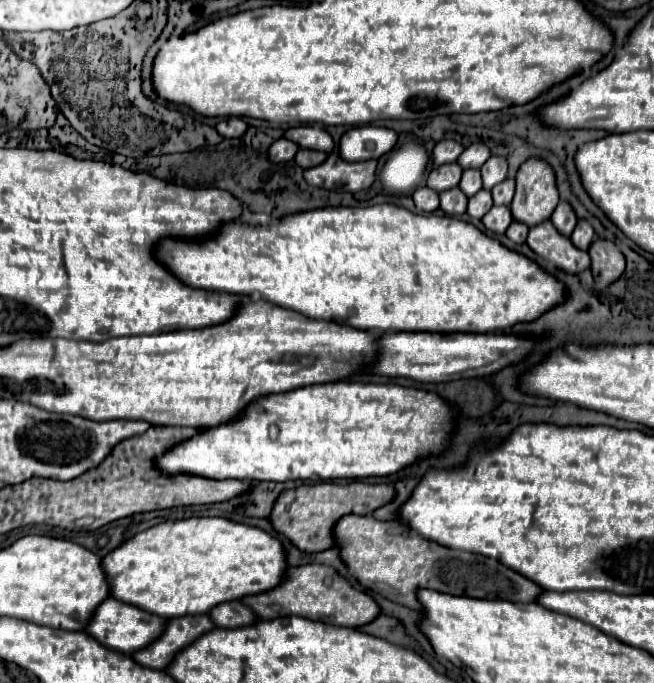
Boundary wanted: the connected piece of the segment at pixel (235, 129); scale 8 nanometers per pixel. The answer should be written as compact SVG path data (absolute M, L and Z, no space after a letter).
M226 118L216 124L216 130L224 138L238 138L246 132L246 124L240 118Z

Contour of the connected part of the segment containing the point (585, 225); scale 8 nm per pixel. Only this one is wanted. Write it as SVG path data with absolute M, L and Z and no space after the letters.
M578 220L574 232L572 232L572 242L580 248L580 250L588 250L590 242L592 242L592 236L594 236L594 228L588 220Z

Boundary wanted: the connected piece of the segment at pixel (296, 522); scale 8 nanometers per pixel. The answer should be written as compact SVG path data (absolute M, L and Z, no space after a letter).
M324 482L324 484L310 484L300 486L296 490L286 490L274 504L272 510L272 524L278 532L290 538L300 550L304 552L322 552L334 548L334 526L346 514L372 514L376 508L392 502L396 490L386 484L364 484L352 482L346 486Z

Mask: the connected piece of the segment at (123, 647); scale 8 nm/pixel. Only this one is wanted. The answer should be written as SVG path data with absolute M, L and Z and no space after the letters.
M108 598L94 612L94 618L88 624L86 632L90 636L94 636L100 644L104 644L106 648L112 648L112 650L118 650L124 654L132 654L132 650L140 650L140 646L148 646L148 642L152 642L152 638L156 638L156 634L160 634L160 630L164 630L164 622L168 622L168 620L162 616L144 612L144 610L134 608L132 604L124 604L116 598Z

